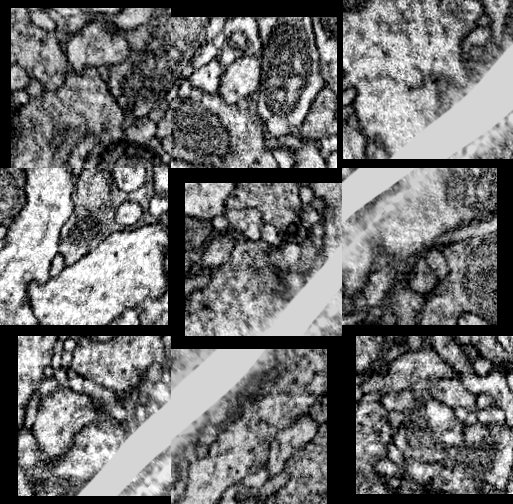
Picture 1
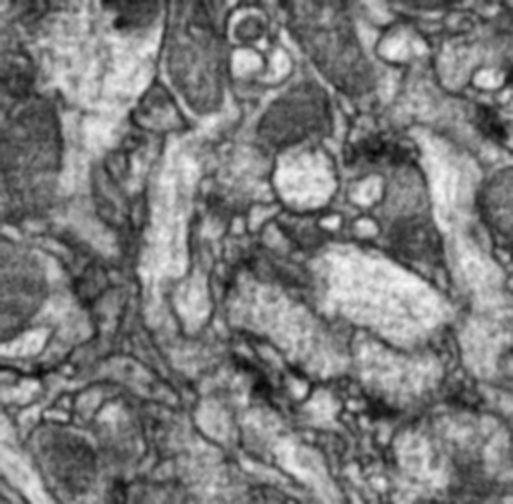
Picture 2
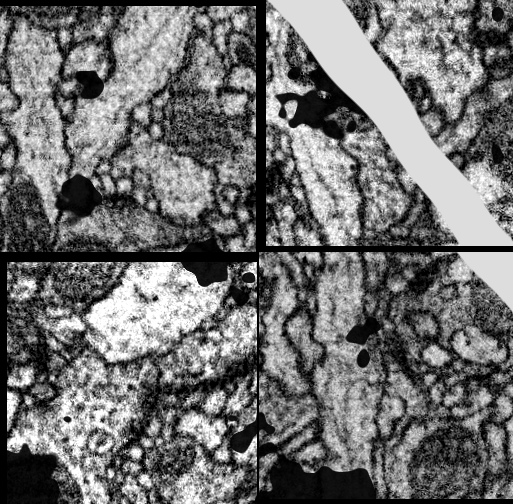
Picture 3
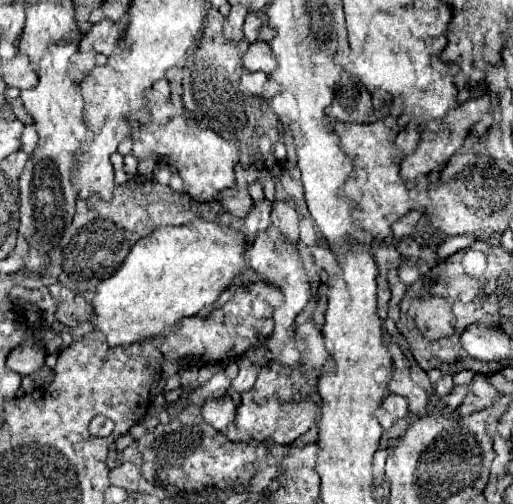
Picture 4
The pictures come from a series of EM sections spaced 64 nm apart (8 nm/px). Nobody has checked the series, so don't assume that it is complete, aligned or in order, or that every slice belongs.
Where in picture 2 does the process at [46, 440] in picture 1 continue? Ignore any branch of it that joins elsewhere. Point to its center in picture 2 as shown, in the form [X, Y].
[448, 427]

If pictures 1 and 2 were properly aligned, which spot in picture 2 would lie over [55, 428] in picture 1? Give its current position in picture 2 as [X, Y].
[460, 439]

